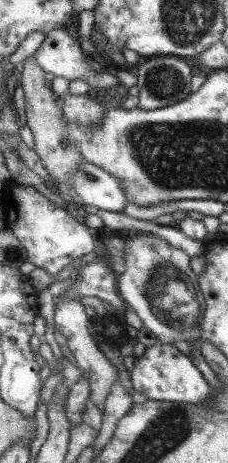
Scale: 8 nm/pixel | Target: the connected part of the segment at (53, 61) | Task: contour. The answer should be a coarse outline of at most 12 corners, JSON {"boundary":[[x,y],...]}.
{"boundary":[[65,27],[49,30],[33,57],[66,82],[84,79],[98,92],[116,87],[112,74],[92,70]]}

